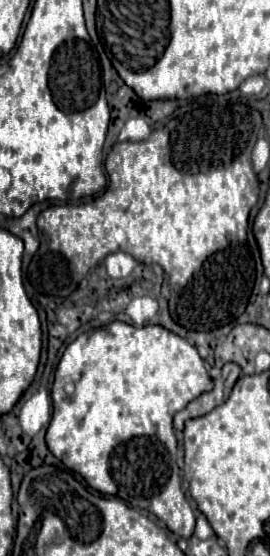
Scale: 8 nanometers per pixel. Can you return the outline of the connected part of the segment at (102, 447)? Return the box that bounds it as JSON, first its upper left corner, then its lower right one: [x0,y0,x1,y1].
[45,321,213,539]

